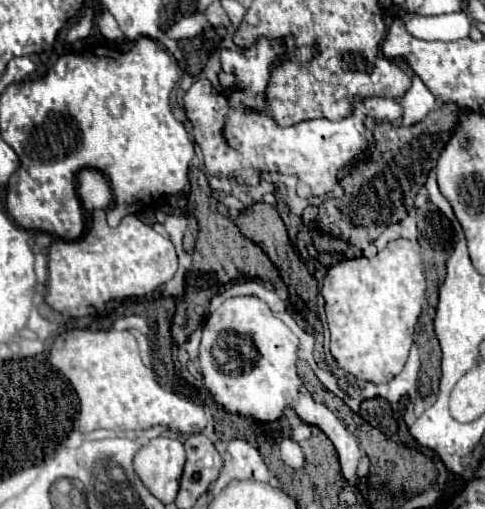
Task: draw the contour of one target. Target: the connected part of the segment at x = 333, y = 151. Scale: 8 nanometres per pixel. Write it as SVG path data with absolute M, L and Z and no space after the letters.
M259 39L249 51L221 49L221 65L225 73L237 77L237 91L229 97L215 93L205 77L197 79L185 93L185 111L193 125L193 137L203 149L205 167L215 177L237 177L245 185L257 185L263 171L277 171L285 175L297 175L299 195L325 197L335 187L335 173L347 163L359 157L359 151L367 151L365 117L373 119L399 119L399 101L365 97L353 103L349 117L341 121L303 121L293 127L275 125L265 113L265 87L269 79L269 65L285 51L281 41Z

